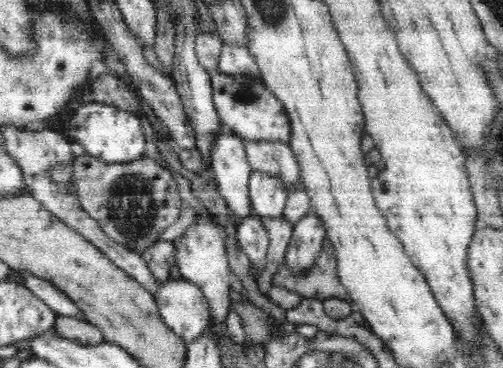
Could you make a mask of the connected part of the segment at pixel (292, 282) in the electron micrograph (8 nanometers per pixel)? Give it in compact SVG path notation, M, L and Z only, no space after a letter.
M326 240L314 265L302 273L287 267L287 261L283 259L272 277L272 285L285 286L304 298L325 301L326 298L335 297L351 303L349 292L339 280L336 264L333 248Z

